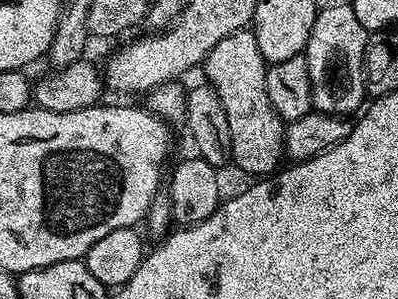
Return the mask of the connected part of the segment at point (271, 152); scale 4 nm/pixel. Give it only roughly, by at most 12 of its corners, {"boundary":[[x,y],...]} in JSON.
{"boundary":[[248,29],[202,64],[230,121],[231,162],[271,176],[286,123]]}

